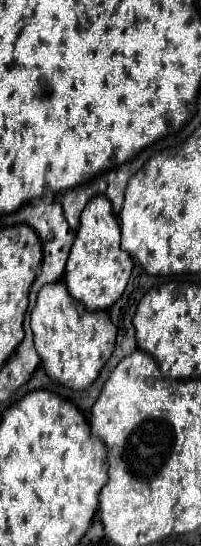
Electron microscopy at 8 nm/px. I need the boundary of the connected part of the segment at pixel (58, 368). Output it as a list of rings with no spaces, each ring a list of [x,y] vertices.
[[[53,282],[39,290],[37,306],[31,312],[31,328],[35,334],[37,354],[47,374],[73,390],[85,390],[95,382],[101,368],[111,358],[117,336],[117,328],[111,324],[109,314],[93,314],[91,310],[85,310],[81,302],[71,298],[63,282]]]

